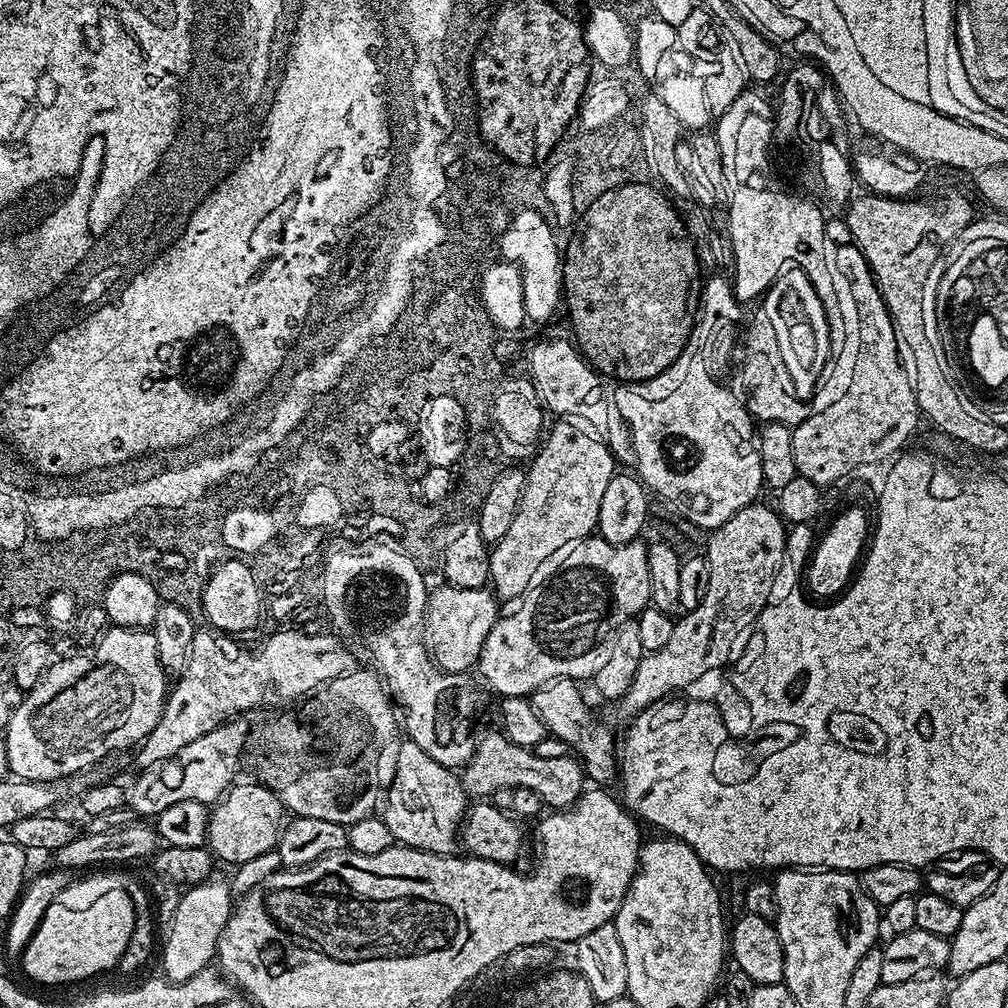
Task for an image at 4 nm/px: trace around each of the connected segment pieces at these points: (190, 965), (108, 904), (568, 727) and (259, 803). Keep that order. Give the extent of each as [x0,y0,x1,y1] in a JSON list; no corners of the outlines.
[[162,874,234,983],[22,886,135,984],[531,680,618,786],[207,783,286,866]]

